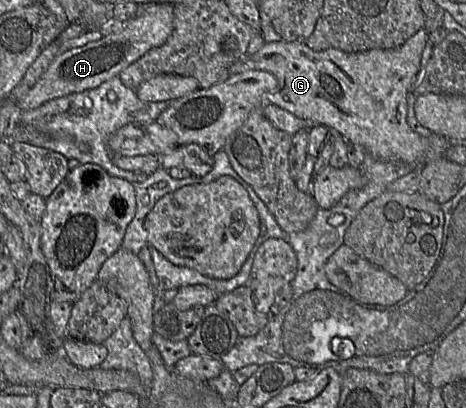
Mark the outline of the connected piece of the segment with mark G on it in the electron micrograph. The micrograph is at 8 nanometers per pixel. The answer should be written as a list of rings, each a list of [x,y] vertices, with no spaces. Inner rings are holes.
[[[424,28],[403,45],[392,49],[372,49],[347,53],[338,49],[314,51],[305,42],[288,42],[282,39],[268,42],[255,54],[244,55],[230,67],[231,75],[248,70],[267,71],[278,81],[277,88],[266,93],[266,102],[289,111],[298,118],[315,125],[333,128],[348,142],[362,145],[367,154],[376,160],[401,162],[422,168],[432,160],[445,156],[449,139],[439,136],[435,140],[425,138],[408,125],[407,95],[410,85],[420,69],[422,52],[428,42],[429,32]]]

